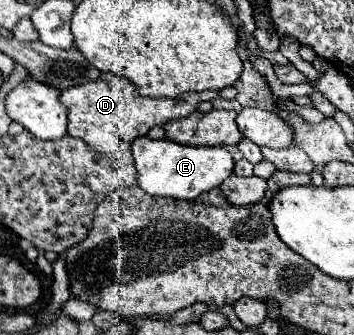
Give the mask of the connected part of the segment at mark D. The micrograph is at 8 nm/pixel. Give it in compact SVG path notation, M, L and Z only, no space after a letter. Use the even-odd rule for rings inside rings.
M104 72L96 78L96 82L60 90L60 102L66 106L70 116L70 136L84 140L90 150L102 154L128 150L132 140L138 136L146 136L154 124L164 126L170 120L186 118L198 108L200 102L214 100L216 96L218 92L188 92L180 94L180 98L146 98L136 92L136 86L132 86L132 82Z

